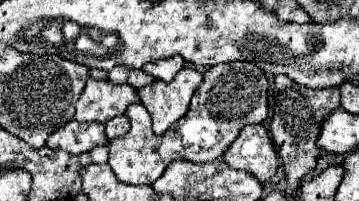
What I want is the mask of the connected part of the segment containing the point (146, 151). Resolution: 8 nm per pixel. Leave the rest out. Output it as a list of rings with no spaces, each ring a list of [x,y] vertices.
[[[238,61],[210,67],[196,89],[196,95],[192,95],[188,113],[170,125],[160,137],[154,135],[150,115],[142,111],[140,103],[130,105],[126,115],[130,121],[130,131],[120,139],[110,141],[108,165],[122,183],[150,185],[176,159],[208,163],[222,157],[242,127],[262,123],[268,117],[268,79],[264,71],[250,63]]]

